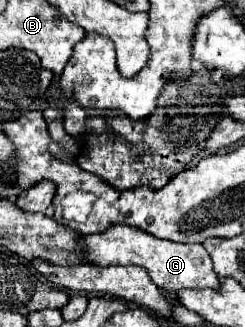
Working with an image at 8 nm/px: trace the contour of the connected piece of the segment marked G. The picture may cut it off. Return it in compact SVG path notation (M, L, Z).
M112 225L112 229L106 229L102 233L86 235L80 239L80 247L84 251L82 259L86 263L108 267L108 265L138 265L144 267L150 275L150 279L170 291L176 293L184 287L218 287L218 277L212 271L212 259L206 253L202 245L194 243L174 243L166 239L158 239L142 229L134 229L130 225Z

